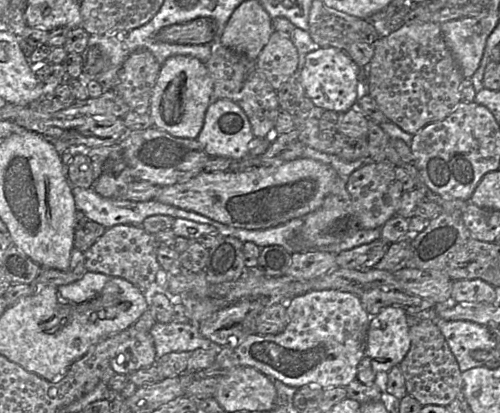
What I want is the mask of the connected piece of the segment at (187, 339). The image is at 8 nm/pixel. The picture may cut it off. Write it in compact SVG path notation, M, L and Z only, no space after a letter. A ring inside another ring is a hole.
M156 322L150 330L157 359L172 352L192 352L198 348L208 349L215 343L203 337L199 330L201 322Z

